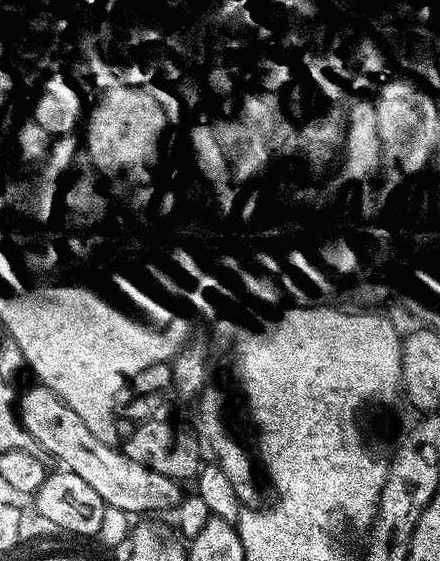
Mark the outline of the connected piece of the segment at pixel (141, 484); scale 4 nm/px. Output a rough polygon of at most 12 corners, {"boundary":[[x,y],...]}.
{"boundary":[[56,392],[19,412],[32,441],[128,514],[178,509],[184,485],[133,462]]}

